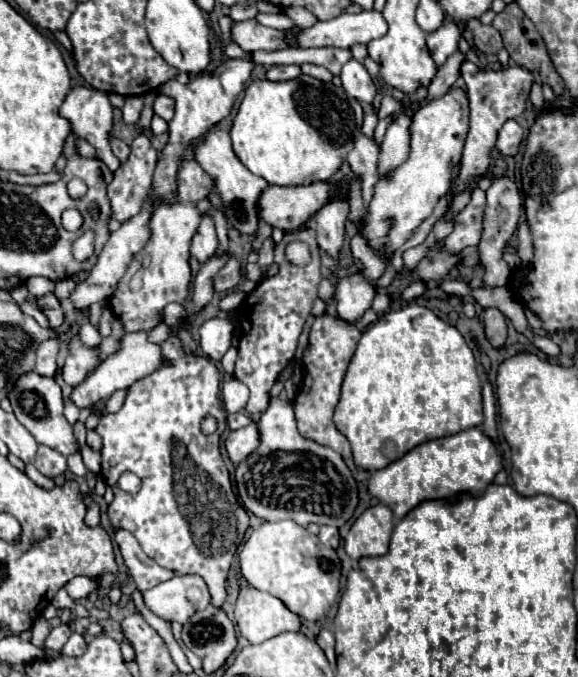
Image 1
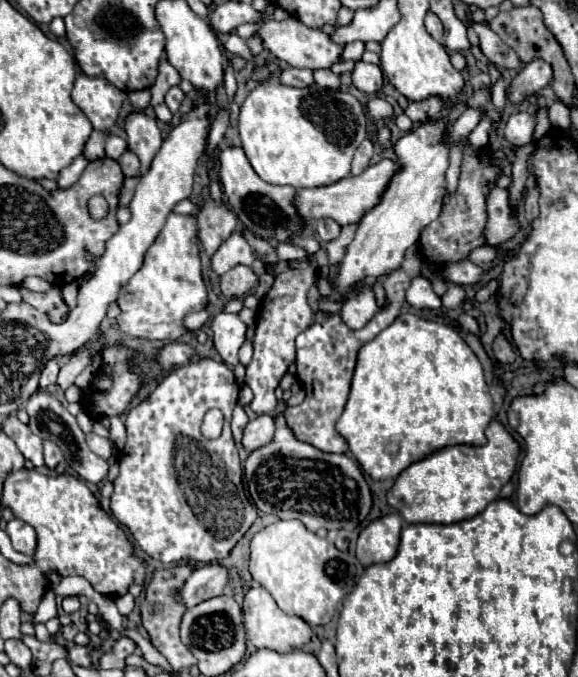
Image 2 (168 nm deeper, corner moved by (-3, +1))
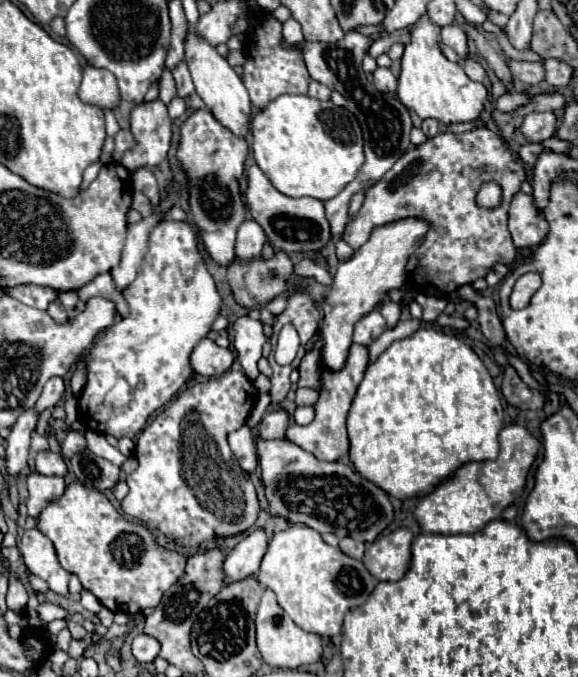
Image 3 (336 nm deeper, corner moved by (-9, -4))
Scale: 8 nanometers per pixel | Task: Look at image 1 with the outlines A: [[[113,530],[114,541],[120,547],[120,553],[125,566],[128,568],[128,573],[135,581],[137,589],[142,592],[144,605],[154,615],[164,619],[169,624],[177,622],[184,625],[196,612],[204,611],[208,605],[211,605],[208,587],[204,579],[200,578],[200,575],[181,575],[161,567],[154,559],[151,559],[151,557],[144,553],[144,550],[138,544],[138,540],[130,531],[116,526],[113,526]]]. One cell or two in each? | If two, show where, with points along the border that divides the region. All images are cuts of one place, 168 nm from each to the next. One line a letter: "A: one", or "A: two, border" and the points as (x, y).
A: two, border (176, 573), (169, 579), (158, 582), (142, 592)

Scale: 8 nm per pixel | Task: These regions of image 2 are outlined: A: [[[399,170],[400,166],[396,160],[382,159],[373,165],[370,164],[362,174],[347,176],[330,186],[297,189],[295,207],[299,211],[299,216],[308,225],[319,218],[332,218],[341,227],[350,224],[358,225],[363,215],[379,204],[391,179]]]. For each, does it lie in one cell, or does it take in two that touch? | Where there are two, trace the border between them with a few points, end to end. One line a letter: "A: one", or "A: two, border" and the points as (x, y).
A: one

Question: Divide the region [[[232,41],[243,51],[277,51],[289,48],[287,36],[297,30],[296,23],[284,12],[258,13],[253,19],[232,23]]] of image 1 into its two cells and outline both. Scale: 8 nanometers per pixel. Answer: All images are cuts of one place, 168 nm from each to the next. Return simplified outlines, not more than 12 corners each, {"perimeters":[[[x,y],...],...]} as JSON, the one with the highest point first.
{"perimeters":[[[259,12],[255,19],[265,27],[287,32],[297,30],[284,12],[264,14]],[[255,18],[234,22],[232,41],[248,54],[289,48],[289,33]]]}

